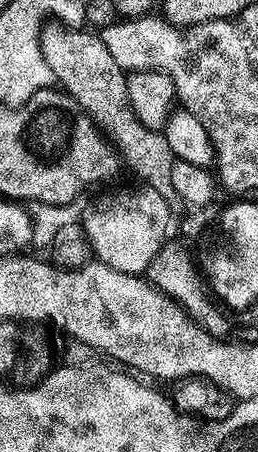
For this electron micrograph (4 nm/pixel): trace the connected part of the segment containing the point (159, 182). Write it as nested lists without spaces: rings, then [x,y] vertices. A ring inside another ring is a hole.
[[[52,20],[41,25],[39,34],[42,56],[46,56],[46,64],[50,64],[59,89],[67,92],[76,101],[77,107],[113,139],[123,161],[124,158],[128,161],[145,187],[158,192],[171,208],[179,207],[180,197],[178,192],[174,192],[174,184],[170,181],[170,168],[178,159],[170,144],[166,144],[166,136],[161,131],[146,128],[146,124],[136,118],[126,90],[128,74],[121,68],[120,61],[110,56],[99,33],[71,30],[56,22],[59,21]]]

